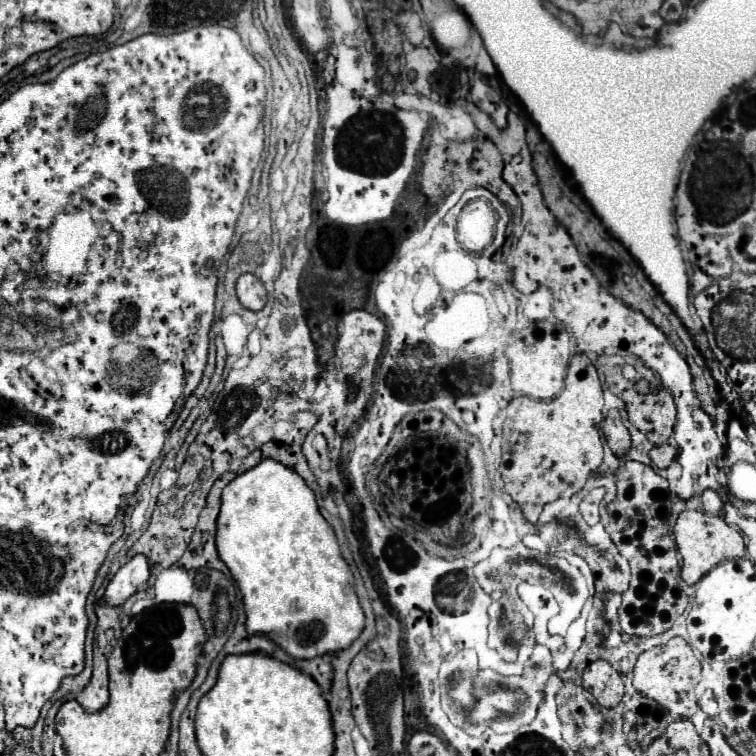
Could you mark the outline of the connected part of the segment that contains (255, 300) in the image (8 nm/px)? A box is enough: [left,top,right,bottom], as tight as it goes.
[236,273,266,311]

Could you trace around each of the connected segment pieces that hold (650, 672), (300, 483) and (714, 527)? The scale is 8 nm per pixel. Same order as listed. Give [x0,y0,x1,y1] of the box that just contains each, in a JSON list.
[[634,637,702,719],[216,459,364,659],[674,511,746,585]]

